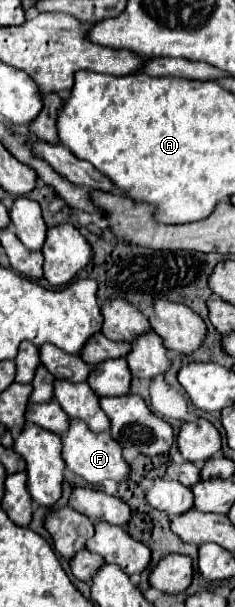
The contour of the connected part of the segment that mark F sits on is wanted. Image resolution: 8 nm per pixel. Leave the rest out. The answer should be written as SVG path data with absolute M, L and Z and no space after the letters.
M74 418L74 420L70 420L70 428L62 436L62 442L64 442L62 458L68 466L68 470L82 476L88 484L100 486L104 480L114 480L114 482L120 484L120 482L126 482L130 478L132 468L122 456L122 446L118 446L116 440L108 432L98 432L96 434L84 422Z

